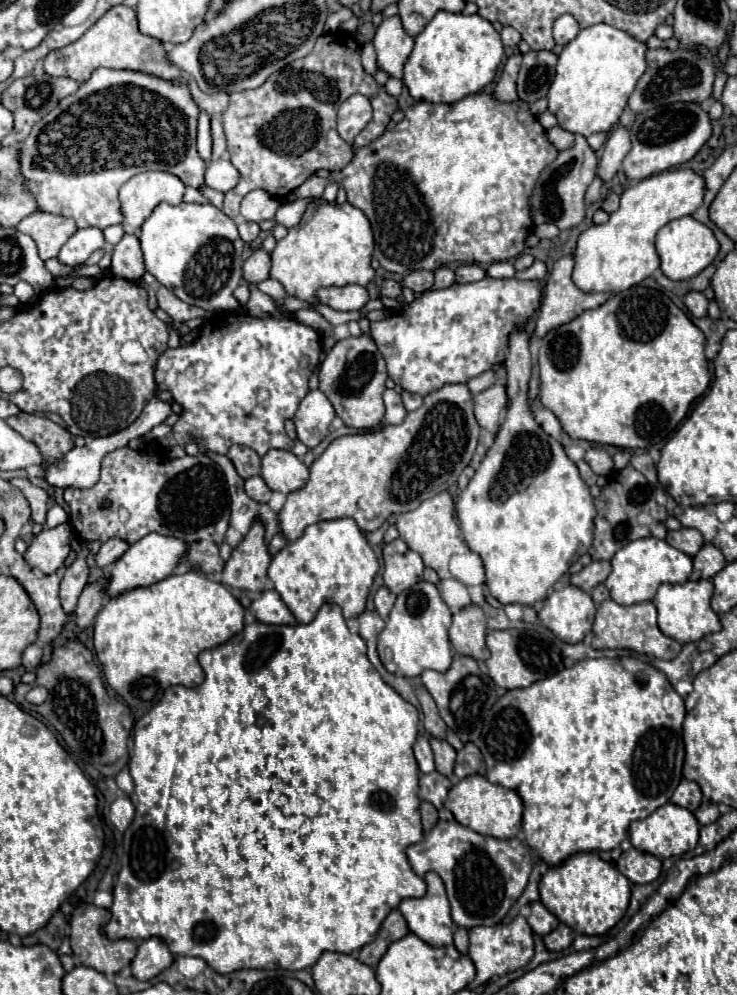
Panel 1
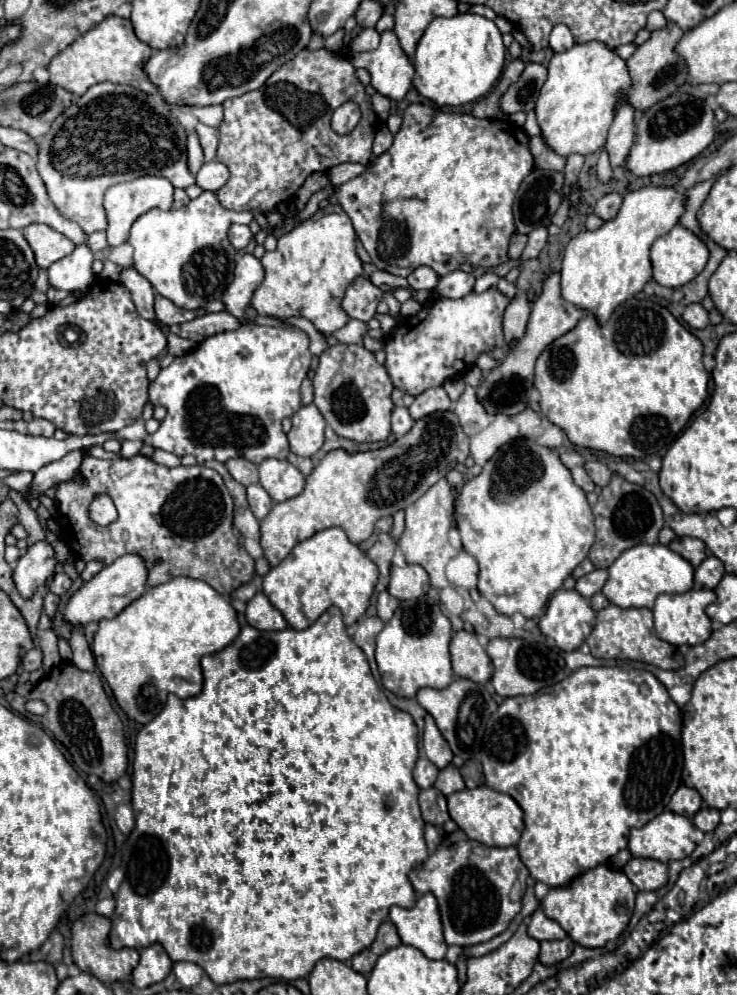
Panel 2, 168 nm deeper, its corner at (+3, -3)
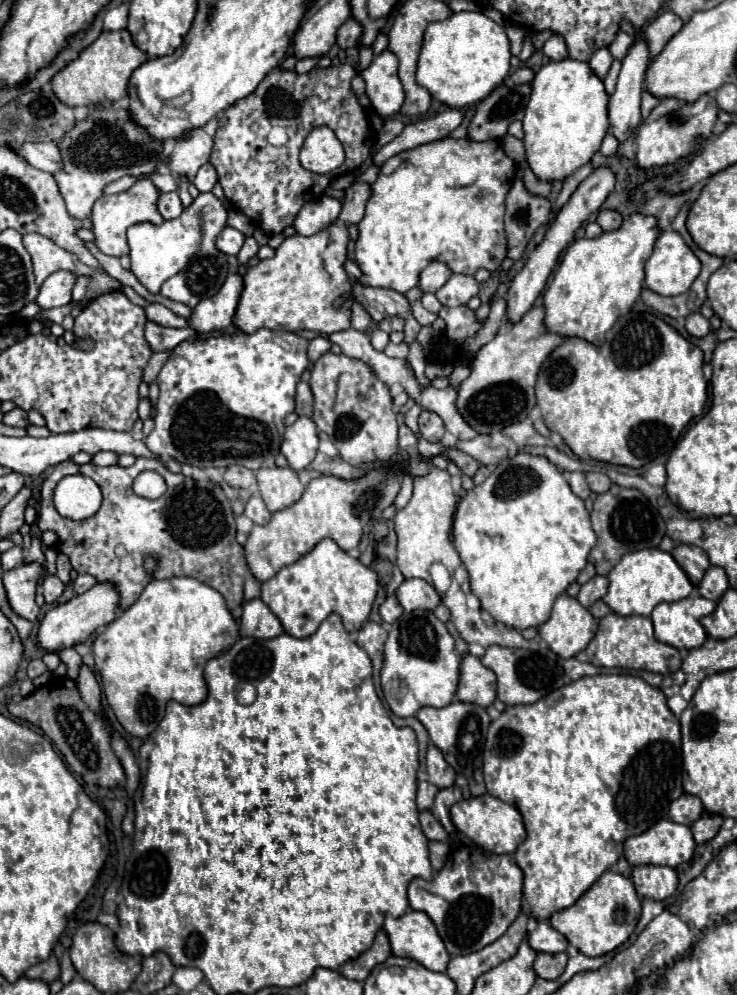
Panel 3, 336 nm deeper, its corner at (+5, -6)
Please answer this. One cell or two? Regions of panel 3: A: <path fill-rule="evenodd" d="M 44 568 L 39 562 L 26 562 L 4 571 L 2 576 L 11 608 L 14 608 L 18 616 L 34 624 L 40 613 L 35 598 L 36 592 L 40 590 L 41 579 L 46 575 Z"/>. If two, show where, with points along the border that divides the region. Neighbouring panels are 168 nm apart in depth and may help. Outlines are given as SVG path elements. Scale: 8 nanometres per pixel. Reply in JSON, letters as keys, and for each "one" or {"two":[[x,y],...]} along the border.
{"A":"one"}

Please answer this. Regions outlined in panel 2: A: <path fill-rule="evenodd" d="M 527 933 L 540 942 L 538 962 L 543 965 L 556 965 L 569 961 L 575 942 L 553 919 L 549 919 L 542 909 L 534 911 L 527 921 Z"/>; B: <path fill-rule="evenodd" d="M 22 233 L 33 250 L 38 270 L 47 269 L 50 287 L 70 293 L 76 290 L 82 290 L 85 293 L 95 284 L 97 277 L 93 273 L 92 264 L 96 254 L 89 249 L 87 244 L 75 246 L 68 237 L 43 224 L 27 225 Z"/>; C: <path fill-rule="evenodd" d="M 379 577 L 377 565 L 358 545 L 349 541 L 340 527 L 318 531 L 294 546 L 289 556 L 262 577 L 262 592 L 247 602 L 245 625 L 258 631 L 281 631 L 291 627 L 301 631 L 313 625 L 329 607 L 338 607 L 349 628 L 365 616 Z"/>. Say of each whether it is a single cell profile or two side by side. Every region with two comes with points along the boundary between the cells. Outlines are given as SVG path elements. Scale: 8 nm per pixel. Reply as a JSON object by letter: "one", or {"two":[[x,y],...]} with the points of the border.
{"A":{"two":[[567,936],[553,939],[540,942]]},"B":{"two":[[75,246],[70,253],[56,260],[47,269]]},"C":{"two":[[261,592],[268,598],[270,604],[288,625]]}}

